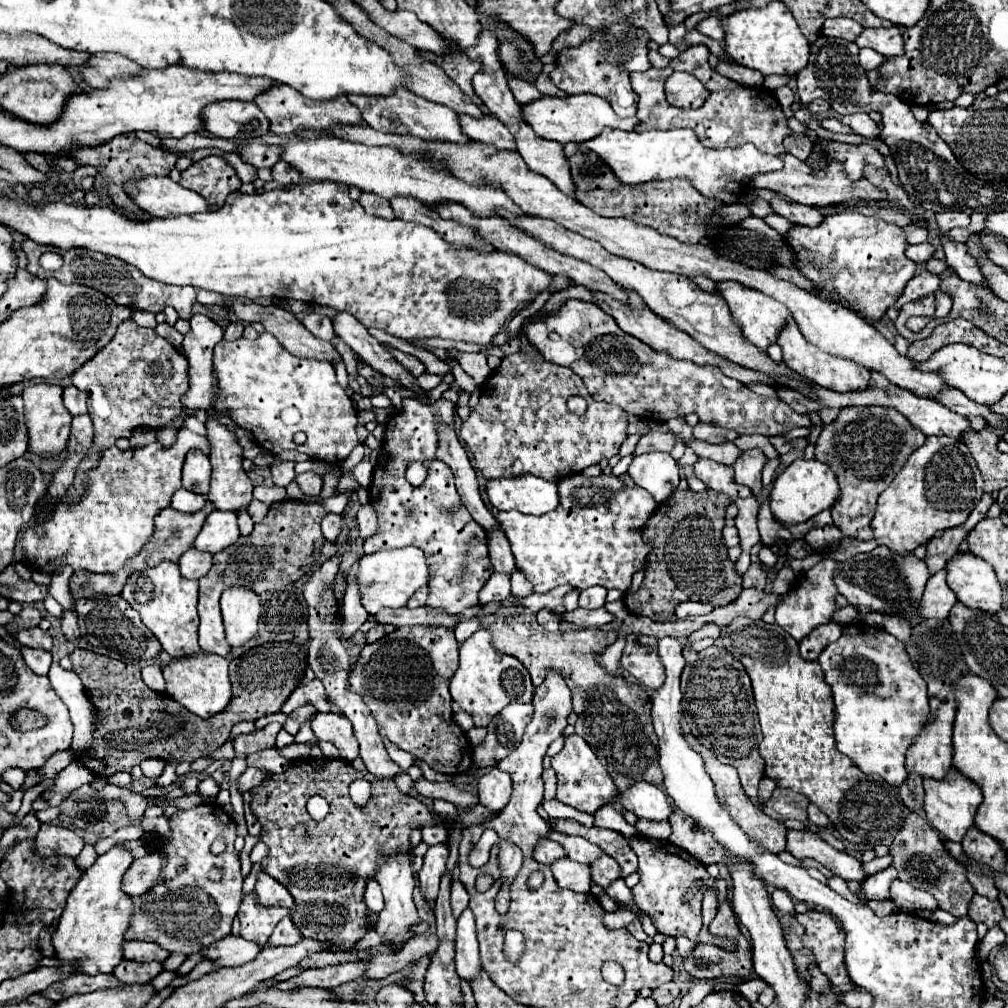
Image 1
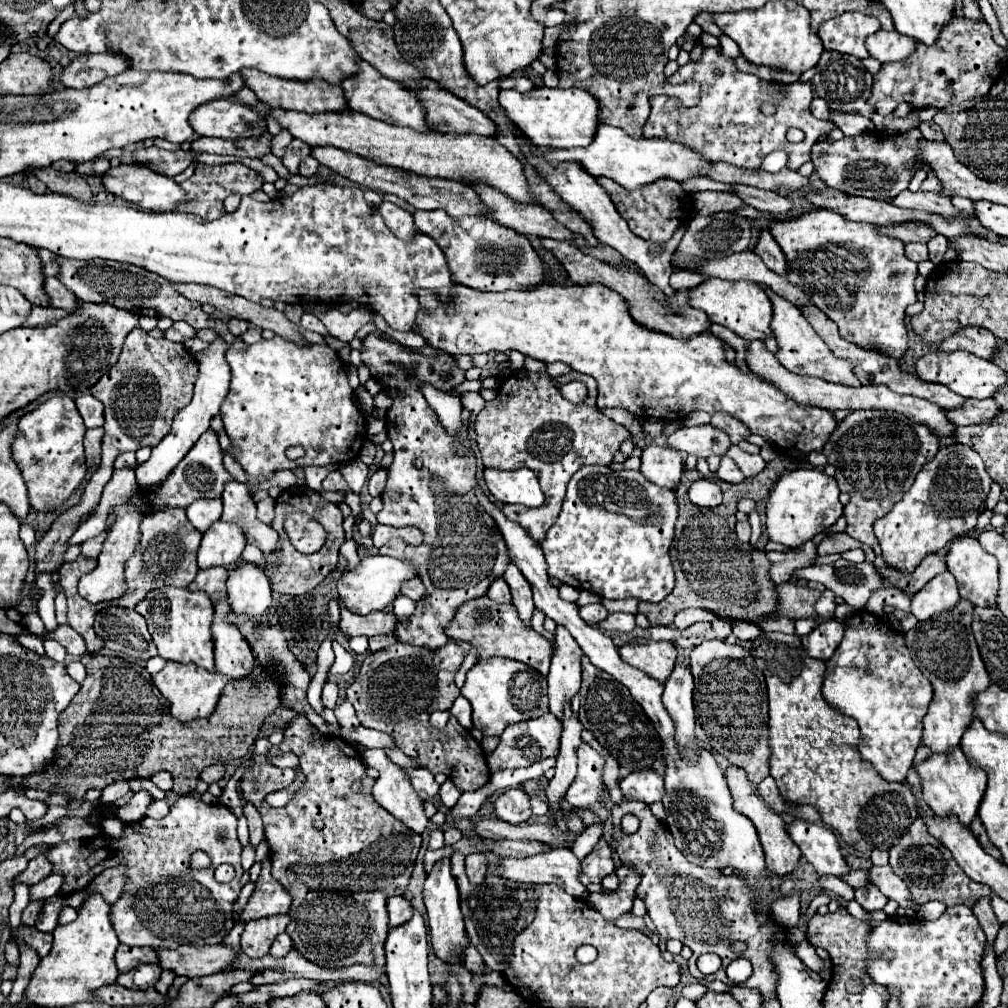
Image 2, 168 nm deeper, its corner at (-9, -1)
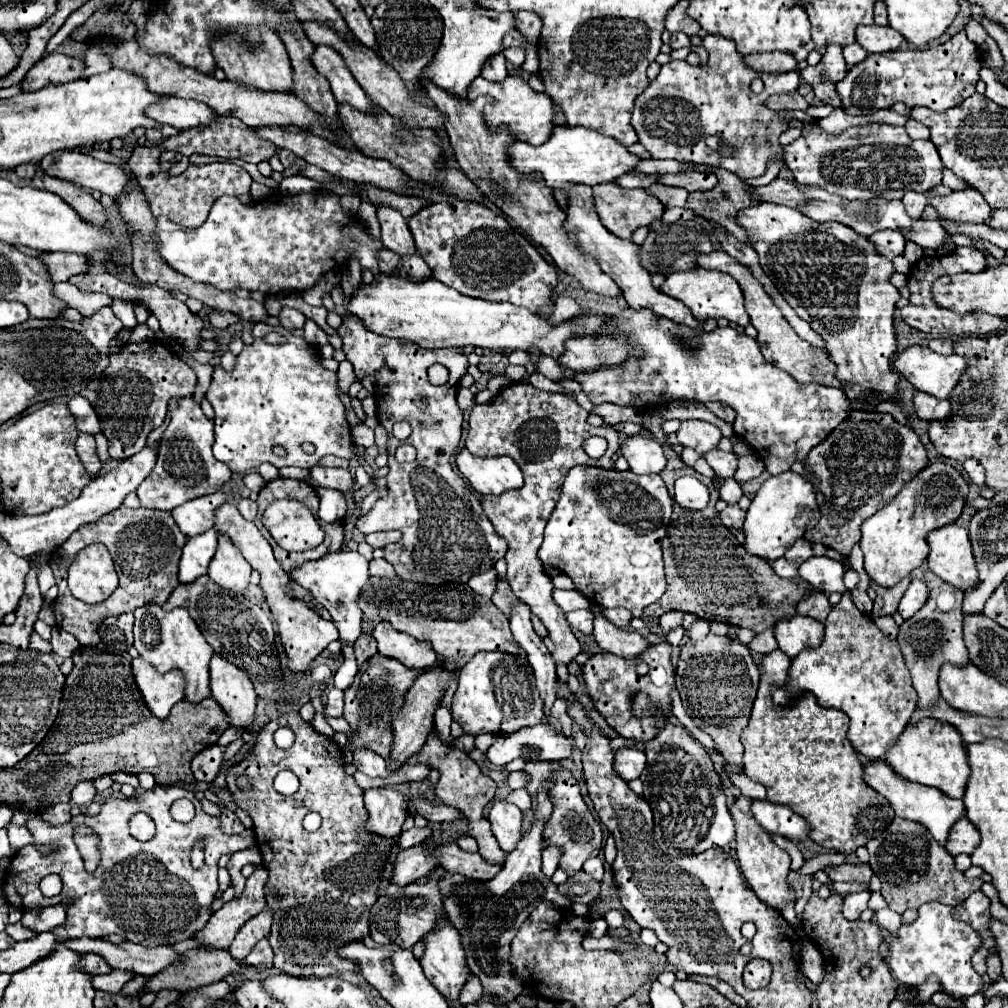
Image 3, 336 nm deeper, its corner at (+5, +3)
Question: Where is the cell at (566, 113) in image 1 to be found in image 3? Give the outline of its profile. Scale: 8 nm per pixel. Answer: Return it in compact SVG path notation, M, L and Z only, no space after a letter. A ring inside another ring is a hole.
M478 77L470 87L468 87L468 97L476 99L478 95L488 95L494 99L494 103L486 103L484 107L484 117L488 119L488 127L502 127L506 125L508 131L512 131L512 137L516 141L524 141L530 145L542 145L548 141L548 135L554 129L552 117L554 117L554 101L546 93L536 93L528 87L526 81L520 77L508 77L500 83L490 83L482 77ZM476 87L476 95L474 95ZM482 89L482 91L478 91Z

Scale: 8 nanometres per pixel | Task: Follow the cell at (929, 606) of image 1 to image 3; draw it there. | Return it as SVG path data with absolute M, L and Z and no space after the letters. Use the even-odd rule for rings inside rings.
M914 579L908 585L908 589L906 589L906 593L904 593L902 601L900 601L898 613L902 615L902 619L910 619L926 603L926 599L928 599L928 587L926 587L926 583L920 581L920 579Z

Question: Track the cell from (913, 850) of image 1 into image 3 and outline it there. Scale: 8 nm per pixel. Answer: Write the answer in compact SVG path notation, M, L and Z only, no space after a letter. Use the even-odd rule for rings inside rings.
M894 817L884 833L870 839L866 845L870 853L870 867L882 881L882 895L890 909L904 913L906 909L918 909L928 901L940 901L956 907L966 901L974 891L982 887L982 879L968 879L954 867L952 855L932 839L924 825Z

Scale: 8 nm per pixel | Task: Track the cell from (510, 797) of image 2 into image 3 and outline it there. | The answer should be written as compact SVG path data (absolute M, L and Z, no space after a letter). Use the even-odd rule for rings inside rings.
M498 801L490 809L488 821L492 823L492 833L500 849L504 853L512 853L512 847L516 847L522 835L522 811L516 805Z

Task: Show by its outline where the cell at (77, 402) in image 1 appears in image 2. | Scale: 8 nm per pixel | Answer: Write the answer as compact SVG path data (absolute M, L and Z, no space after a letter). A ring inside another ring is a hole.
M88 391L82 393L82 395L76 397L76 407L78 407L86 427L102 427L102 423L104 423L104 417L102 417L104 407L96 397L92 397Z

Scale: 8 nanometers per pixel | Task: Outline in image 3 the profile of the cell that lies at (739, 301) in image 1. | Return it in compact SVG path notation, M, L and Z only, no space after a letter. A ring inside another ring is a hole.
M694 267L692 271L676 271L676 273L666 277L660 291L678 299L678 301L682 301L684 305L688 305L698 321L722 319L724 317L730 323L736 323L738 327L746 327L750 323L750 319L744 311L744 295L742 295L738 283L726 273L706 271L706 269L700 269L700 267Z

